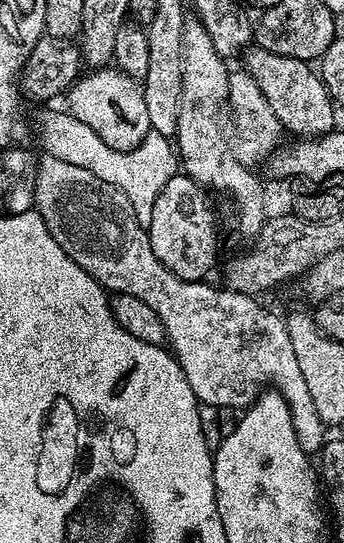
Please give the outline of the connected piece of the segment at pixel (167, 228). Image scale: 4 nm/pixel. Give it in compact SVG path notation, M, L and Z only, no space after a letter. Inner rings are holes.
M176 174L156 194L156 206L152 206L148 225L152 250L162 265L182 280L205 281L218 260L218 228L206 196L209 196L207 189L190 176Z

